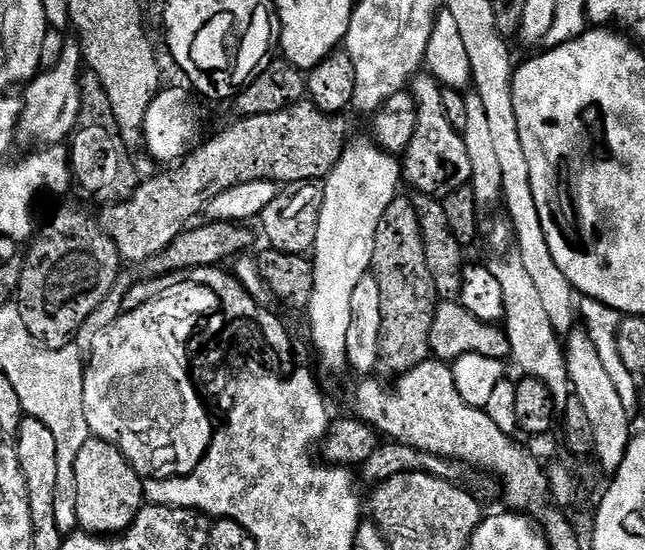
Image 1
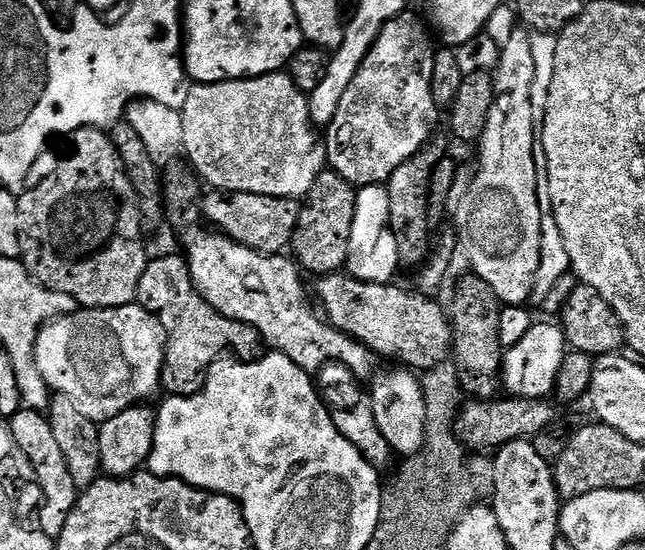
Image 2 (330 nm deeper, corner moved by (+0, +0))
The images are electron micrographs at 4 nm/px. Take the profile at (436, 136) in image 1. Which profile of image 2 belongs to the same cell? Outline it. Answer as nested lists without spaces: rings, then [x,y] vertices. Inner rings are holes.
[[[411,10],[386,22],[370,54],[360,64],[358,74],[354,74],[354,82],[346,86],[331,124],[327,125],[327,163],[331,171],[353,186],[387,185],[394,170],[414,158],[433,139],[432,131],[442,112],[430,90],[437,49],[432,48],[433,37],[426,24],[425,28]]]

